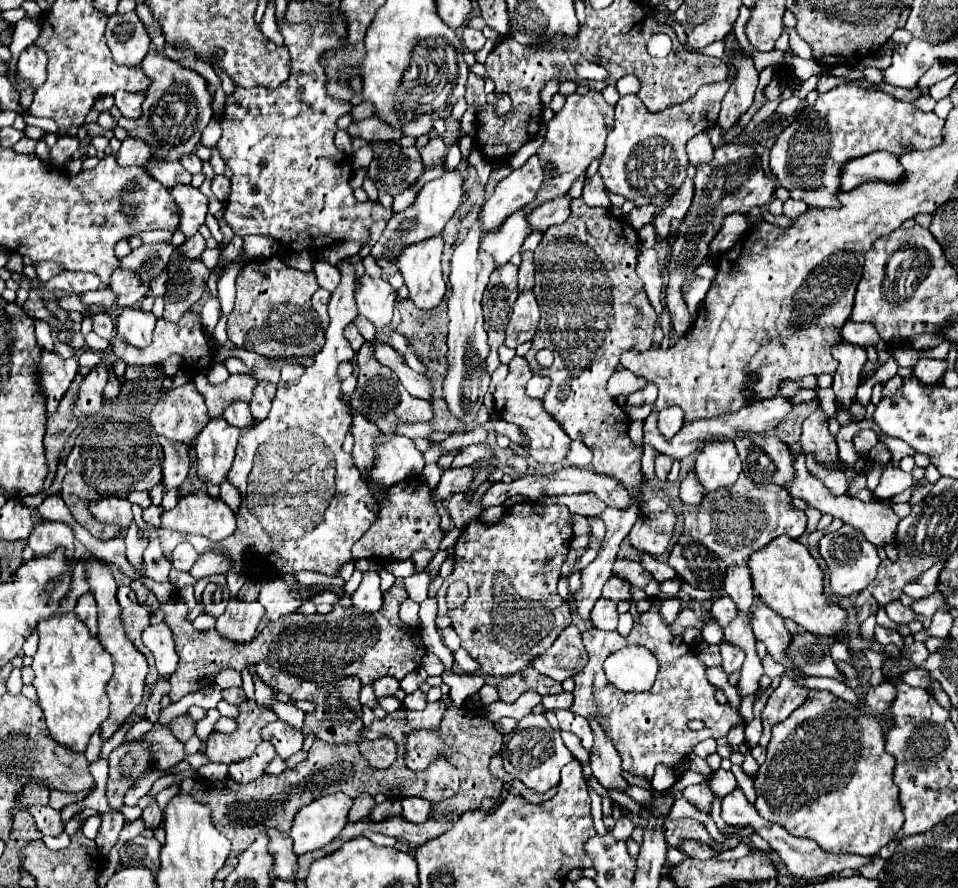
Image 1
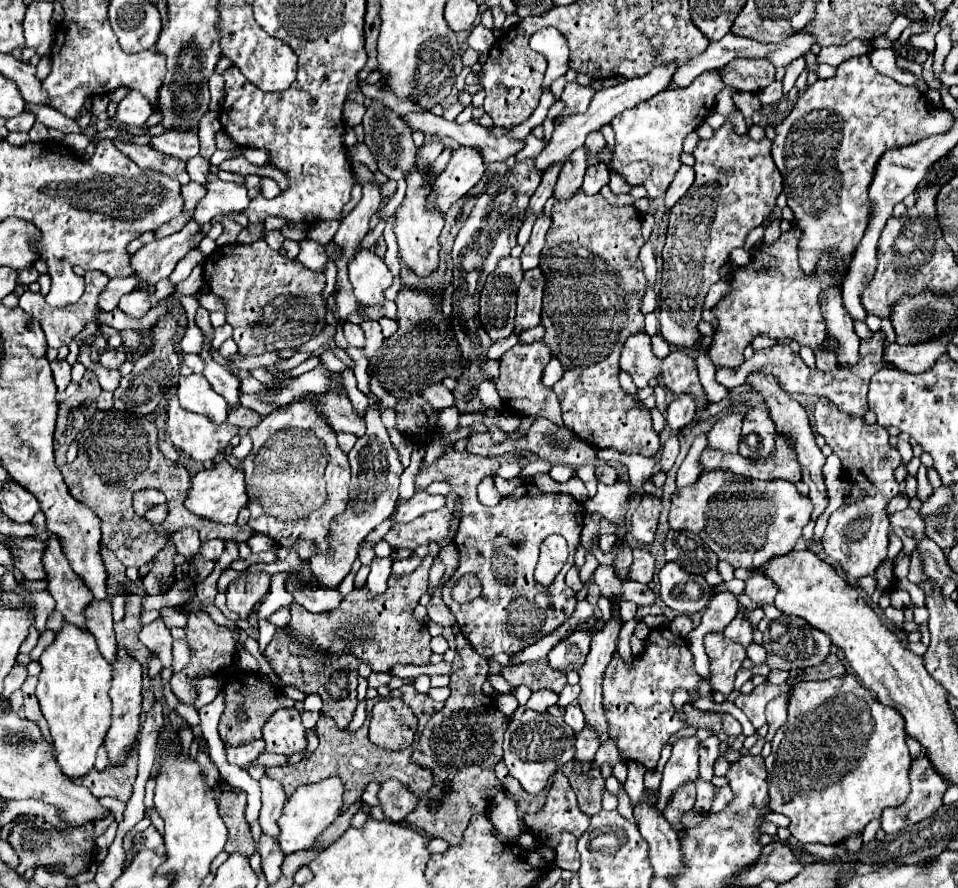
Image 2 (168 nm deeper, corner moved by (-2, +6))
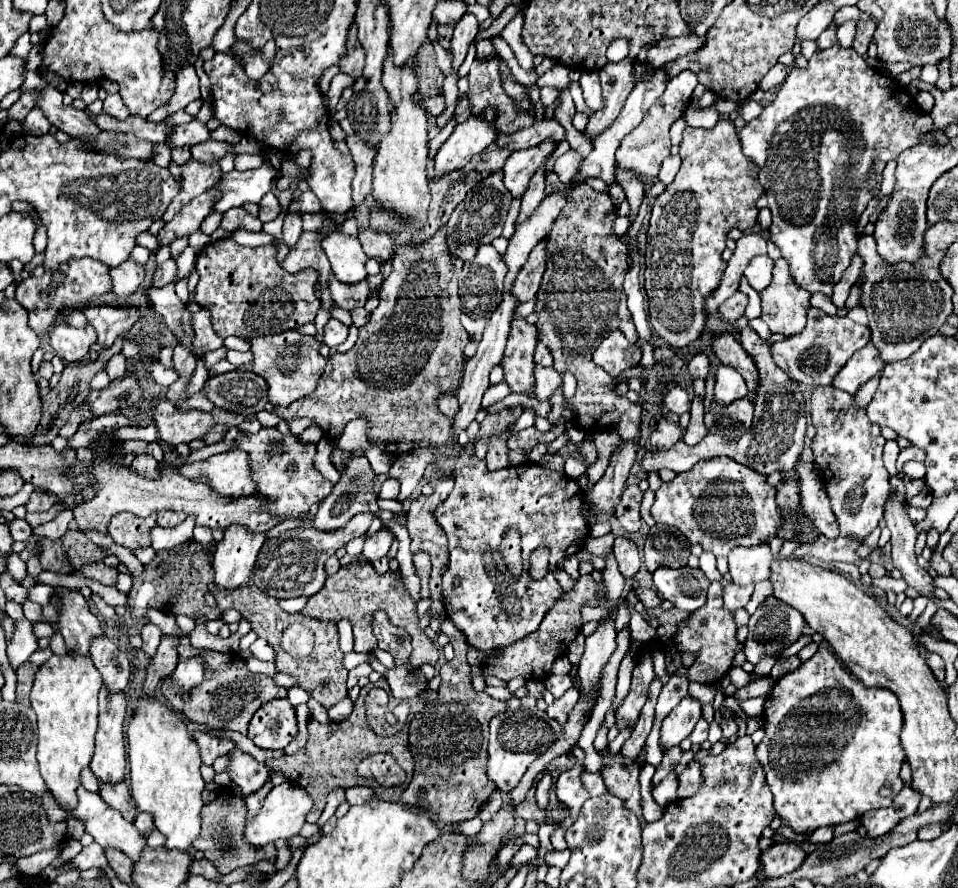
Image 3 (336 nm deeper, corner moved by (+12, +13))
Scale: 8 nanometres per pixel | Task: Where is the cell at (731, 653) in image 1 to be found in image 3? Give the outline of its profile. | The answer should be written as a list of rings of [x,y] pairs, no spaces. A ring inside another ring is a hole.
[[[729,583],[723,589],[723,599],[725,599],[725,609],[729,609],[731,613],[735,613],[735,609],[747,605],[747,601],[751,599],[755,585],[733,585]]]

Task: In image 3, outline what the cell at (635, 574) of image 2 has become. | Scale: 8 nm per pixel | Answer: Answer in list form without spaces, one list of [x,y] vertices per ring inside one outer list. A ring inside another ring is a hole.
[[[617,537],[615,539],[615,547],[613,547],[613,555],[617,559],[617,565],[621,569],[621,575],[625,579],[631,579],[637,571],[639,571],[639,565],[641,565],[641,559],[639,559],[639,551],[637,551],[637,545],[627,539],[627,537]]]

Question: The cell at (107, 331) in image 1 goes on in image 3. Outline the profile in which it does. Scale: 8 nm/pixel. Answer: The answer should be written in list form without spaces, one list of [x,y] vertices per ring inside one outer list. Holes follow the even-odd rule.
[[[57,323],[49,331],[49,343],[65,363],[81,363],[95,341],[97,333],[91,325],[75,329],[67,323]]]

